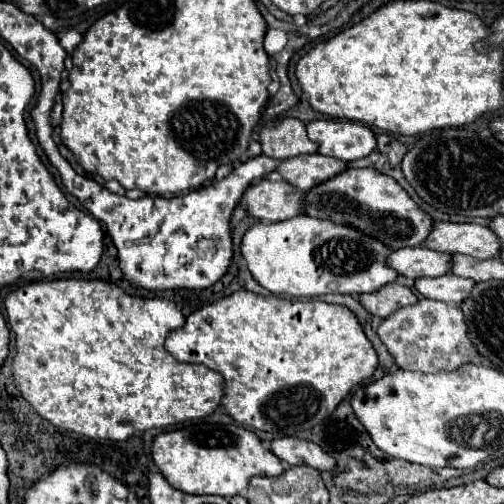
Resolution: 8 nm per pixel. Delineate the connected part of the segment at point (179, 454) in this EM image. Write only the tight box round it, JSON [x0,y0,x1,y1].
[152,423,284,499]

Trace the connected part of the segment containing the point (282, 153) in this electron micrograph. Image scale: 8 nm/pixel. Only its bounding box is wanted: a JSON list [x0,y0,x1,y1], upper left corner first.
[260,119,318,161]

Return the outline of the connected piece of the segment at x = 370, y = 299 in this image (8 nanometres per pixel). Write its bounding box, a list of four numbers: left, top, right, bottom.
[360,283,418,319]

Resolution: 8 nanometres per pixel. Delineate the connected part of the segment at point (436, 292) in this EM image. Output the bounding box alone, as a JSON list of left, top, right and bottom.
[416,273,476,305]

